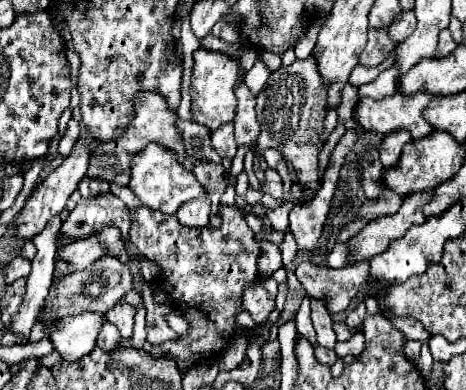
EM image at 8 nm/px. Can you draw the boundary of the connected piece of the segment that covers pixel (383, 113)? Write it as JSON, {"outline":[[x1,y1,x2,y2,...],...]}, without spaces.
{"outline":[[425,92,417,96,395,94,385,100,361,98,353,108,353,120,365,132,389,134,393,130,407,130,413,138,423,138,433,132,423,118,429,100,433,100,433,96,425,96]]}

